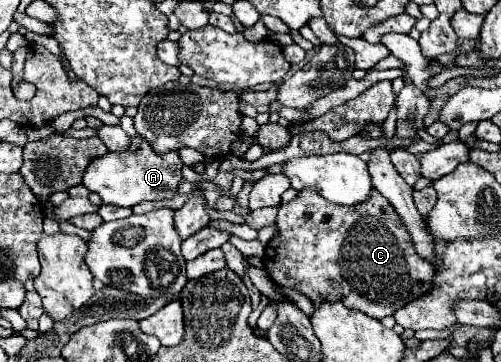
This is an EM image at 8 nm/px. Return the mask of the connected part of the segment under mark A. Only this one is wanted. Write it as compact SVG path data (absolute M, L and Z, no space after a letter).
M131 138L131 146L125 154L107 152L105 156L95 158L83 174L83 186L99 194L103 204L133 208L145 200L173 198L179 192L181 168L183 168L183 162L177 152L155 154L143 138Z

